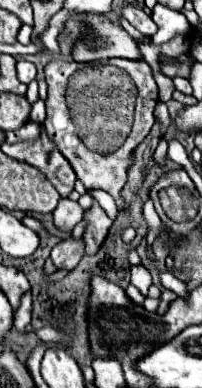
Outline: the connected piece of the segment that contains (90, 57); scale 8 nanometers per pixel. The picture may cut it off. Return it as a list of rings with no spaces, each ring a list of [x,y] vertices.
[[[90,16],[88,24],[90,32],[72,50],[76,62],[94,62],[108,58],[142,58],[142,54],[138,52],[138,42],[120,24],[114,24],[102,16]]]

